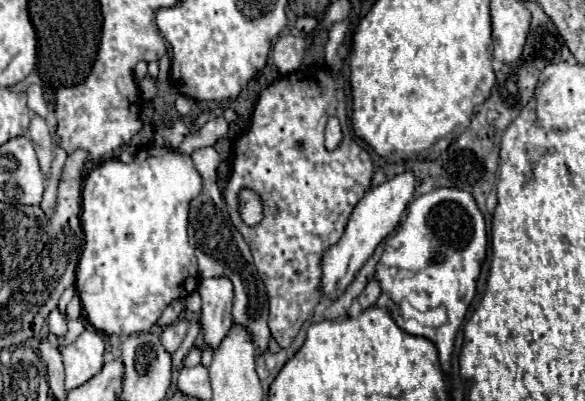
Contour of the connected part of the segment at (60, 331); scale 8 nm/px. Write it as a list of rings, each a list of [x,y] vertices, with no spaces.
[[[52,311],[52,315],[48,317],[48,323],[50,323],[50,331],[56,335],[56,337],[64,337],[68,327],[66,327],[66,319],[60,315],[60,311]]]

